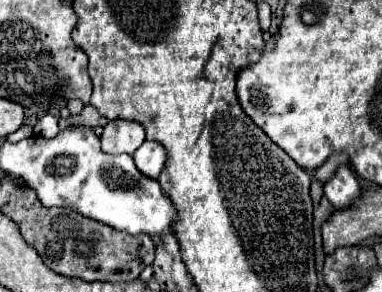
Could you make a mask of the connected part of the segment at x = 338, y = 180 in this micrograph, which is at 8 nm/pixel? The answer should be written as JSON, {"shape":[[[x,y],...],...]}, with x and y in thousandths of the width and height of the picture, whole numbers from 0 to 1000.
{"shape":[[[887,565],[877,599],[846,634],[846,647],[851,647],[856,682],[882,716],[914,709],[924,695],[924,682],[940,675],[940,654],[945,654],[940,620],[914,565]]]}

